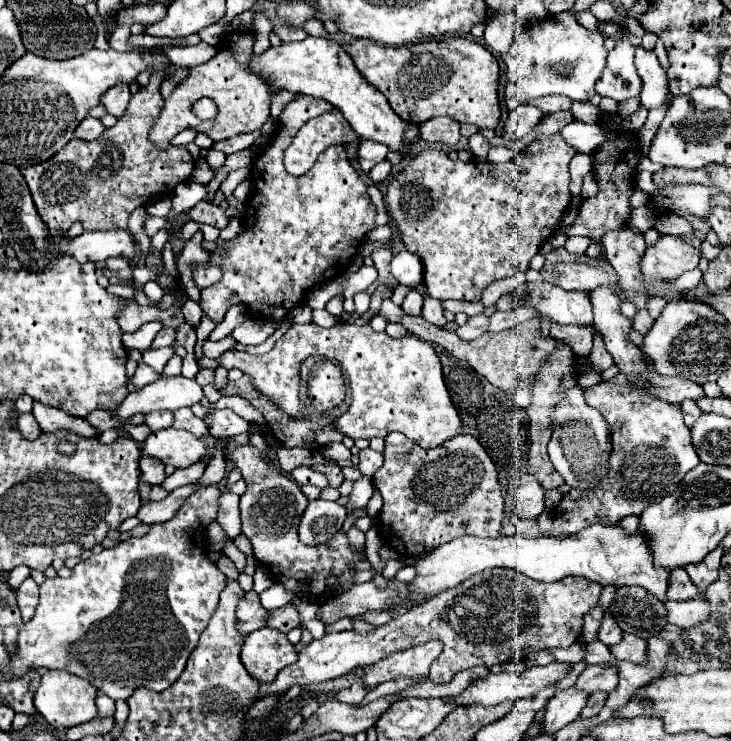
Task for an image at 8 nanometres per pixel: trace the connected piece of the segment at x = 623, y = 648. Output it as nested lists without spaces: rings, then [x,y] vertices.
[[[624,634],[622,644],[610,648],[612,656],[618,660],[628,660],[634,664],[644,664],[646,656],[648,656],[648,644],[646,640],[634,636],[634,634]]]

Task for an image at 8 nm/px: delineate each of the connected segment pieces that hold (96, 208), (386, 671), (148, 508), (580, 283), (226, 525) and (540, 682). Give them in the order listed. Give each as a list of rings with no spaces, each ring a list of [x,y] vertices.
[[[162,72],[150,76],[148,86],[132,94],[124,116],[100,138],[90,142],[72,138],[50,160],[22,170],[36,210],[50,232],[68,232],[74,222],[80,222],[84,230],[126,228],[134,208],[146,206],[152,198],[172,198],[176,186],[190,178],[194,158],[186,146],[156,150],[146,138],[150,124],[162,110],[162,80]]]
[[[428,640],[424,644],[392,652],[386,658],[378,660],[366,670],[366,684],[378,686],[380,682],[394,680],[398,676],[420,676],[428,674],[428,668],[434,658],[438,658],[442,652],[442,644],[438,640]]]
[[[186,484],[182,488],[176,488],[174,492],[168,494],[166,500],[162,500],[162,502],[150,502],[150,504],[142,506],[136,516],[144,524],[162,524],[162,522],[168,522],[180,510],[180,506],[188,500],[188,496],[196,488],[198,488],[196,484]]]
[[[564,246],[554,248],[546,254],[546,264],[542,274],[548,282],[564,290],[584,290],[590,292],[598,286],[612,286],[620,296],[624,294],[614,268],[602,256],[590,258],[588,254],[570,254]]]
[[[224,490],[222,496],[218,498],[218,518],[216,520],[230,538],[236,538],[240,534],[238,496],[232,494],[230,490]]]
[[[552,662],[548,666],[534,666],[528,668],[522,674],[512,674],[512,672],[500,672],[500,674],[488,674],[484,678],[478,678],[474,682],[468,684],[468,688],[456,696],[452,696],[452,704],[456,706],[496,706],[502,704],[506,700],[520,700],[520,698],[528,698],[528,696],[536,696],[536,692],[540,692],[544,686],[550,686],[558,680],[562,680],[566,674],[570,672],[570,664],[562,664],[562,662]]]

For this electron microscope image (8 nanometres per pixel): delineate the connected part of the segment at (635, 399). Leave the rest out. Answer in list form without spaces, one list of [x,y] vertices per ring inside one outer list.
[[[624,374],[600,382],[584,390],[586,404],[596,408],[612,428],[612,456],[606,480],[594,490],[572,488],[564,494],[554,510],[552,536],[578,534],[582,528],[596,522],[620,522],[630,514],[640,514],[650,504],[660,502],[672,494],[686,472],[700,464],[698,454],[690,442],[690,430],[682,422],[682,412],[676,404],[648,398],[640,386],[648,374],[638,374],[638,388],[630,390]]]

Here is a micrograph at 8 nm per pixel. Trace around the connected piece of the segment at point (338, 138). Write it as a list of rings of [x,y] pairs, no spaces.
[[[334,108],[332,112],[308,120],[308,122],[300,128],[300,132],[294,136],[292,144],[290,144],[290,146],[286,148],[286,152],[284,152],[284,166],[286,166],[286,170],[288,170],[292,176],[302,176],[302,174],[306,174],[306,172],[312,168],[312,164],[316,162],[316,158],[320,156],[320,152],[326,150],[328,146],[339,143],[353,143],[359,140],[357,134],[351,128],[350,124],[348,124],[342,113],[337,110],[338,109]]]

